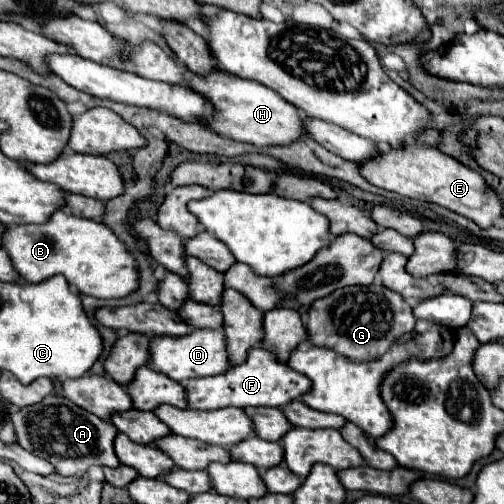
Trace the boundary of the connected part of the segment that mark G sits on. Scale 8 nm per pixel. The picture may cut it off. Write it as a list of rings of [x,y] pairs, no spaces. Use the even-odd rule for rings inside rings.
[[[370,284],[370,286],[346,286],[338,288],[332,294],[318,298],[312,302],[312,306],[306,312],[306,332],[308,340],[314,346],[330,348],[342,356],[346,356],[352,362],[370,362],[380,356],[384,356],[390,346],[406,332],[412,332],[416,326],[416,318],[412,316],[412,308],[400,298],[396,292],[384,288],[382,284]]]

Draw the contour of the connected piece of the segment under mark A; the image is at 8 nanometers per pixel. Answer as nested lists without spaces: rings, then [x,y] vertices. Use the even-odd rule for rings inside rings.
[[[46,396],[34,406],[12,412],[10,420],[18,444],[34,456],[48,460],[60,476],[82,476],[92,464],[112,468],[120,464],[114,454],[114,436],[118,430],[110,422],[78,408],[64,396]]]

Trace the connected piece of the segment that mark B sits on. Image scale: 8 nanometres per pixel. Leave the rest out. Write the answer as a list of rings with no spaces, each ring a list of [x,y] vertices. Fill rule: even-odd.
[[[62,208],[44,224],[10,226],[2,234],[2,248],[8,252],[14,270],[26,282],[40,282],[54,274],[62,274],[72,288],[94,298],[124,298],[138,286],[134,258],[114,232],[102,222],[74,216]]]

